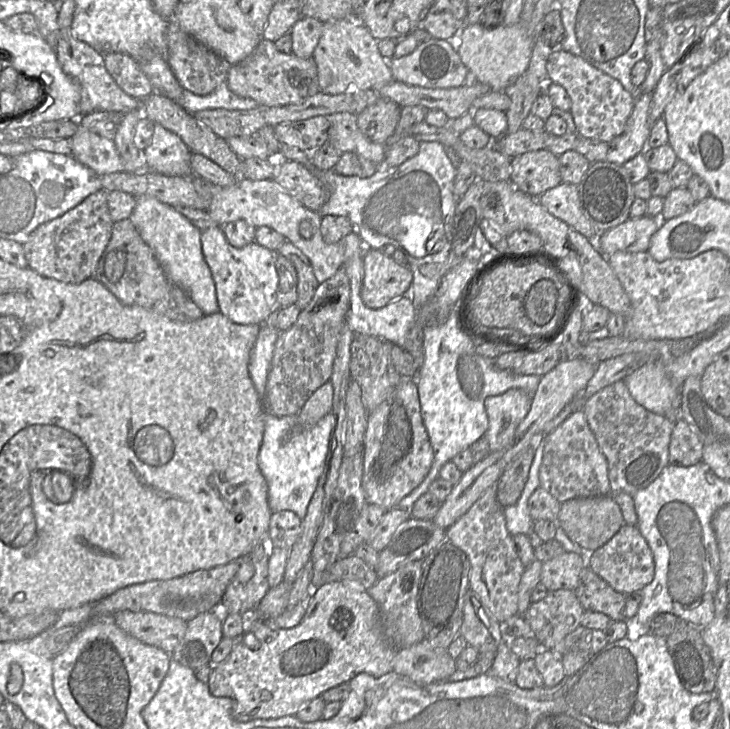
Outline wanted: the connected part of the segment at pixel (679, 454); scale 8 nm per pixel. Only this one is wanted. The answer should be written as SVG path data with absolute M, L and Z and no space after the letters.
M683 419L675 422L669 445L669 464L692 466L702 461L704 443Z

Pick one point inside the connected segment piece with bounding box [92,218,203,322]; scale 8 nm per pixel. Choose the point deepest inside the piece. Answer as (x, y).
(128, 268)

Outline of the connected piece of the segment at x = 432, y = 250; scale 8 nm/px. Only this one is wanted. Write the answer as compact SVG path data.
M420 142L415 156L398 166L379 165L376 172L367 178L314 169L310 153L280 143L276 162L282 160L306 166L325 187L328 196L318 211L321 217L346 217L368 249L377 250L391 244L404 252L413 276L408 293L413 293L412 303L416 311L435 294L443 276L462 259L463 256L456 256L450 250L446 240L447 226L458 199L453 194L455 167L440 142Z

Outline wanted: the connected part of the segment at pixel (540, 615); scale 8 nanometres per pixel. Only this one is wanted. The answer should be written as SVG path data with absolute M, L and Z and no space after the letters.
M559 589L549 591L542 600L531 603L523 617L533 630L541 649L552 650L562 639L581 625L584 612L585 609L574 591Z

